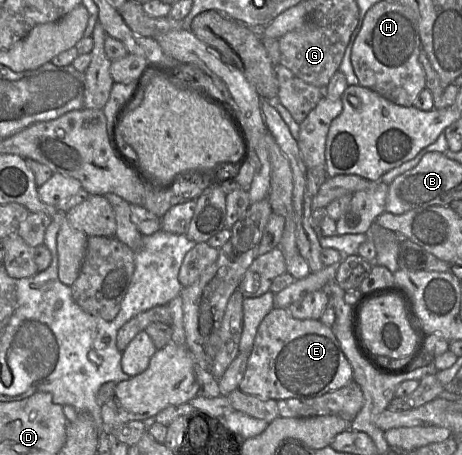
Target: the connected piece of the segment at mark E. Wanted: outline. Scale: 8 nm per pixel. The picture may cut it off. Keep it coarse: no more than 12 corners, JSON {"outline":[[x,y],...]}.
{"outline":[[273,308],[239,390],[312,398],[353,381],[331,327]]}

